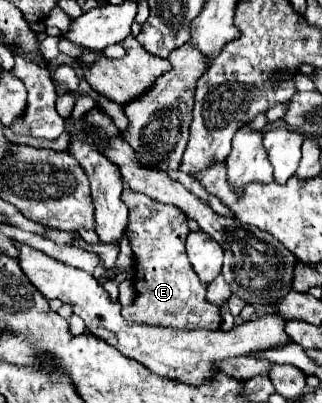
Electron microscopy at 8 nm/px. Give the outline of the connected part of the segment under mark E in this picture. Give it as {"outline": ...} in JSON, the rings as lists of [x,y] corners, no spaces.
{"outline":[[[124,189],[122,201],[130,209],[128,217],[128,237],[134,251],[134,287],[136,287],[136,299],[132,305],[122,307],[122,317],[130,323],[144,323],[154,327],[170,327],[170,329],[220,329],[220,309],[212,305],[206,299],[206,285],[198,279],[194,269],[190,267],[190,261],[186,259],[184,241],[190,233],[186,225],[186,215],[178,211],[178,207],[154,203],[146,195],[138,195],[130,189]]]}

